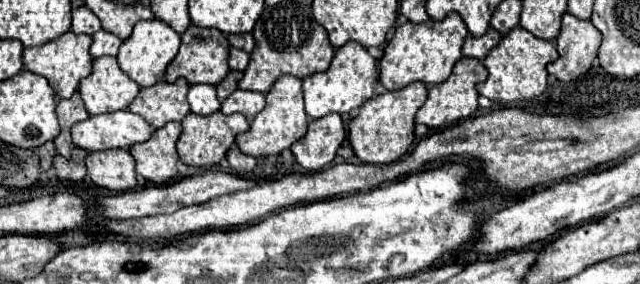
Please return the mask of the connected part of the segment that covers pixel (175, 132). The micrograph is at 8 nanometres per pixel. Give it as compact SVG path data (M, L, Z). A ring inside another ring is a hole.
M171 122L155 130L151 140L135 144L135 148L131 148L131 156L137 162L137 174L159 186L169 184L177 176L179 156L175 144L179 140L179 134L181 124Z

